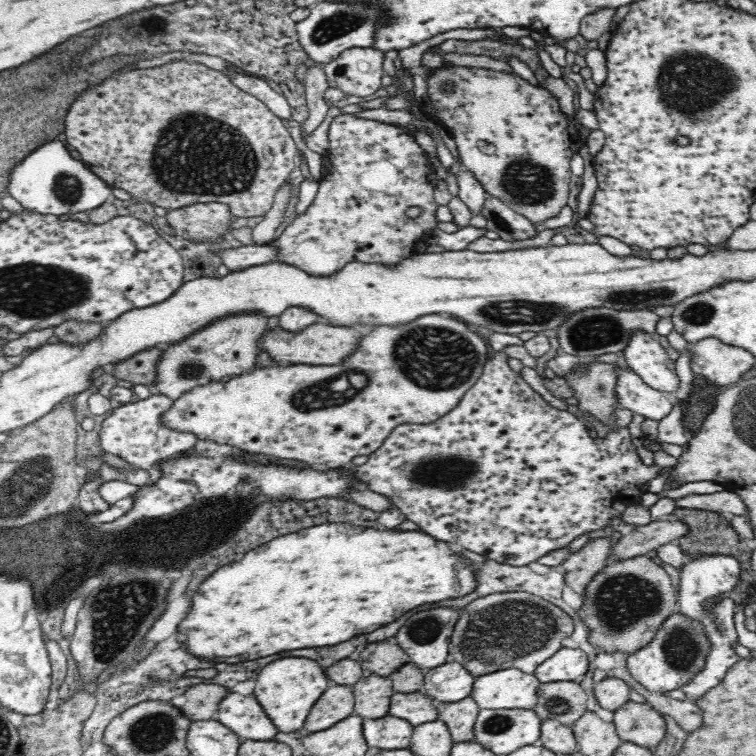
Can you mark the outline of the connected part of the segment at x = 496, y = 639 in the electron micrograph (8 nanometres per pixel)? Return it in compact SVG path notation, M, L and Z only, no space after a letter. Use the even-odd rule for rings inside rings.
M494 592L470 602L456 621L449 638L450 661L464 664L473 677L487 675L500 669L517 668L528 674L535 674L536 667L562 648L562 640L574 630L572 617L554 602L529 592Z

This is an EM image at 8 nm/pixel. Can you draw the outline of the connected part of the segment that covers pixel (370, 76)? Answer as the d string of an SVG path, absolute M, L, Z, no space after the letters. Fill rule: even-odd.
M373 46L368 48L348 48L338 55L338 58L330 60L324 64L323 71L330 82L336 82L338 88L344 95L354 95L357 97L367 97L373 95L378 88L382 87L380 79L386 73L382 65L384 64L384 54L381 50L376 50Z

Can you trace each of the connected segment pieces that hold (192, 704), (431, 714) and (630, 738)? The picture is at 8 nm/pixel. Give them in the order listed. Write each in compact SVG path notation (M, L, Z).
M200 683L188 687L184 692L186 702L181 710L191 721L216 717L218 702L226 696L226 688L216 684Z
M394 694L390 704L390 716L408 720L412 726L424 724L428 720L438 720L437 702L432 702L428 696L414 694Z
M628 701L613 712L615 731L623 741L654 748L667 731L663 715L648 702Z

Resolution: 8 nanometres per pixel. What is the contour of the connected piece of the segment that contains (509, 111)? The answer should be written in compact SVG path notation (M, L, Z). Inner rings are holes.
M448 64L447 67L440 67L436 69L434 74L428 75L426 81L428 84L428 95L430 95L430 101L432 103L422 106L424 114L428 116L429 121L436 125L440 124L451 131L454 135L461 162L466 166L466 169L472 171L472 174L482 183L487 194L500 199L500 201L514 209L518 214L525 216L532 224L538 224L538 222L544 222L544 220L548 220L548 218L558 216L560 210L568 204L570 184L574 180L570 166L571 156L576 154L585 143L582 141L578 129L572 124L570 117L561 111L561 106L556 97L554 97L550 91L546 90L543 85L534 86L526 82L521 76L518 76L516 72L494 71L488 68L462 67ZM446 84L451 84L452 92L449 92L449 90L444 87Z

